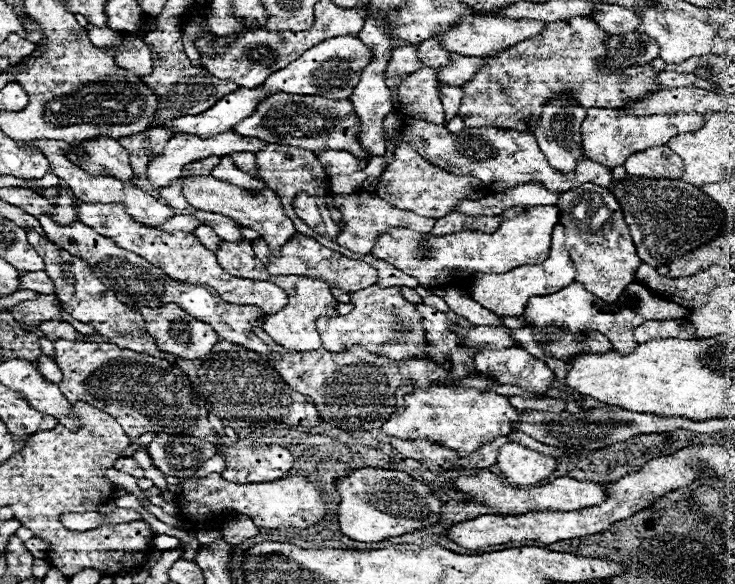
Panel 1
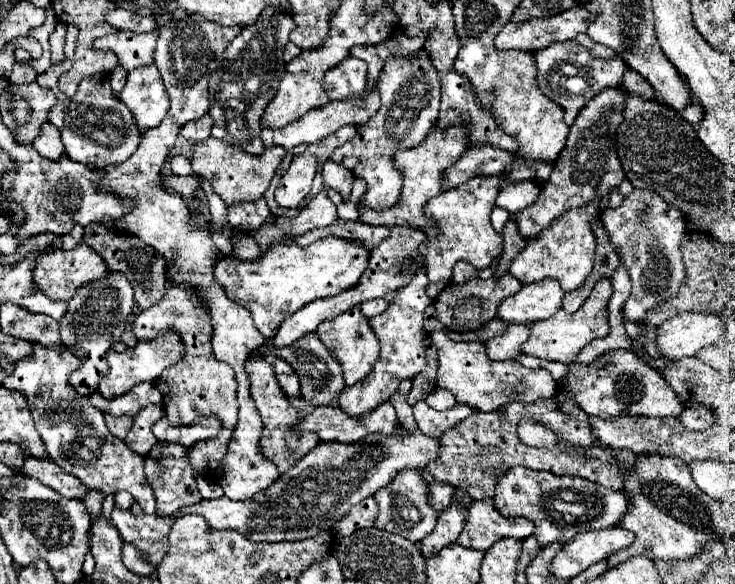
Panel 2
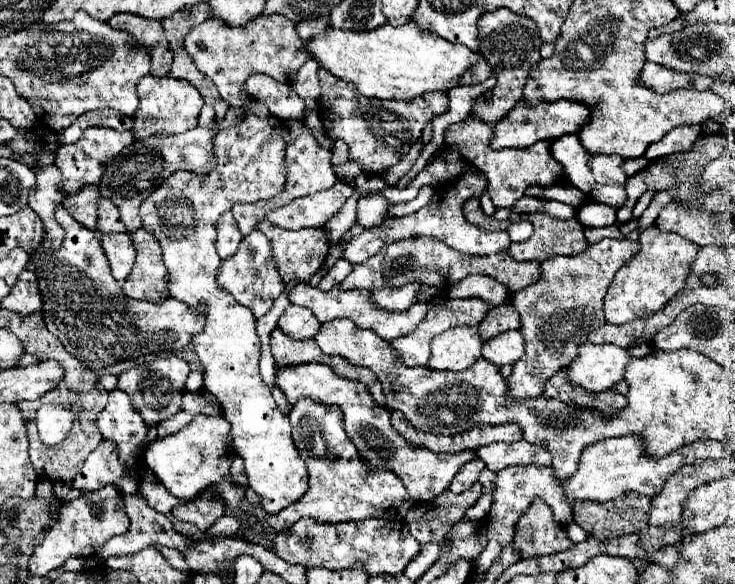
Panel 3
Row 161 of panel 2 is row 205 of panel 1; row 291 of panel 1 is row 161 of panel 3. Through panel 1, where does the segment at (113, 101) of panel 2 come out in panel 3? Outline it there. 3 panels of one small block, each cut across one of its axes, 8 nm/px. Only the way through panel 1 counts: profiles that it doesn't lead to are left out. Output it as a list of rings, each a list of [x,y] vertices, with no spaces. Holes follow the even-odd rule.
[[[244,90],[244,96],[244,116],[238,124],[218,130],[214,136],[216,168],[206,174],[178,174],[178,184],[168,180],[168,184],[162,184],[162,188],[152,194],[156,200],[144,200],[140,204],[140,218],[142,226],[156,236],[162,248],[170,296],[188,306],[206,306],[204,330],[192,338],[198,360],[204,366],[204,388],[220,400],[224,418],[232,424],[234,452],[244,460],[248,488],[262,498],[262,508],[274,514],[306,492],[308,470],[292,442],[288,418],[282,416],[270,394],[270,386],[266,386],[258,374],[260,340],[256,334],[256,318],[250,308],[240,306],[216,282],[220,256],[216,256],[214,246],[220,214],[230,210],[236,202],[256,202],[276,196],[286,178],[282,122],[272,116],[260,100],[250,96],[248,90]]]

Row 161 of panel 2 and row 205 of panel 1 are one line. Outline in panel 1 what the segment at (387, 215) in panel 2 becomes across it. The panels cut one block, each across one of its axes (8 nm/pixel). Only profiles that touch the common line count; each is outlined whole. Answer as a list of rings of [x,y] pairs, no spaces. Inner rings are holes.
[[[400,144],[394,150],[392,164],[382,172],[376,194],[396,208],[410,210],[418,216],[428,218],[442,218],[444,214],[452,214],[460,200],[478,200],[488,196],[484,182],[472,176],[456,176],[452,172],[440,170],[440,166],[434,166],[426,158],[422,158],[412,148],[412,144]]]

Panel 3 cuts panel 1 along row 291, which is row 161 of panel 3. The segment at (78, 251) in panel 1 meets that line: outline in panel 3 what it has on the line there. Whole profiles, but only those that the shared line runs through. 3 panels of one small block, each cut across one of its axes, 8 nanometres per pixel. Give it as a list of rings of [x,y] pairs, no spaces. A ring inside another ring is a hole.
[[[194,128],[176,136],[148,136],[148,140],[140,140],[140,144],[130,144],[128,148],[124,148],[124,152],[120,152],[120,156],[116,156],[116,160],[112,160],[98,184],[100,198],[110,198],[116,204],[120,220],[126,224],[128,234],[136,232],[142,226],[138,216],[140,202],[150,196],[154,188],[158,188],[170,174],[174,174],[176,170],[192,170],[204,174],[214,168],[214,134],[216,130]]]

